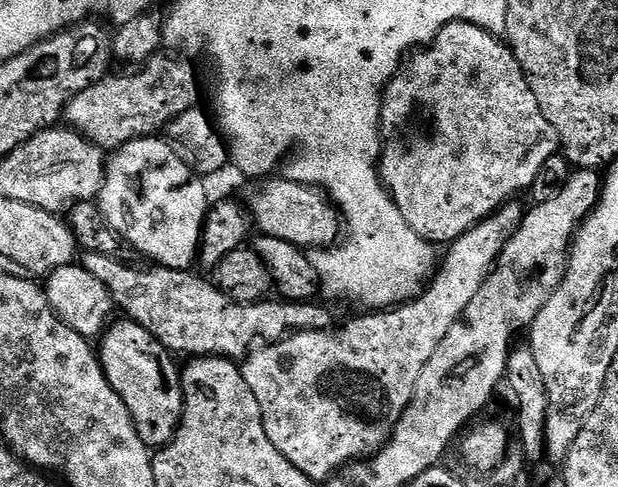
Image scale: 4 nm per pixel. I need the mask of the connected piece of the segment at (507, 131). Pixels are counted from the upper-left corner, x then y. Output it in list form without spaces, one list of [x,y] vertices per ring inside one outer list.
[[[450,23],[433,39],[430,44],[415,50],[398,68],[398,74],[390,80],[386,92],[382,94],[382,153],[380,156],[380,178],[387,191],[400,209],[404,221],[421,239],[435,245],[449,245],[453,239],[460,237],[468,229],[475,227],[481,219],[493,215],[517,191],[525,192],[543,168],[553,160],[559,150],[558,134],[552,125],[548,125],[548,117],[540,113],[540,105],[536,105],[536,97],[528,85],[526,75],[520,69],[516,57],[509,46],[499,36],[488,33],[471,23]]]

